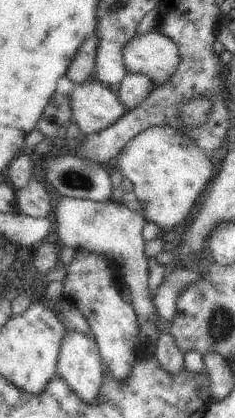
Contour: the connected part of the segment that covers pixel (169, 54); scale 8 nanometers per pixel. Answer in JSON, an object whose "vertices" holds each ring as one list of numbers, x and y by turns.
{"vertices":[[157,29,150,32,137,32,122,47,123,63,127,74,147,74,154,79,154,89,163,85,176,71,180,62,177,42]]}

